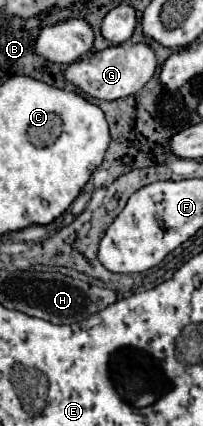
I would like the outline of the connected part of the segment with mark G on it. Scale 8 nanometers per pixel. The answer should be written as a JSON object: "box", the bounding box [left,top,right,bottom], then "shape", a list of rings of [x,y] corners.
{"box":[65,42,157,100],"shape":[[[123,42],[109,46],[103,52],[87,54],[85,58],[73,62],[65,72],[65,78],[93,98],[117,100],[141,90],[153,78],[155,70],[157,70],[157,56],[149,44]]]}

